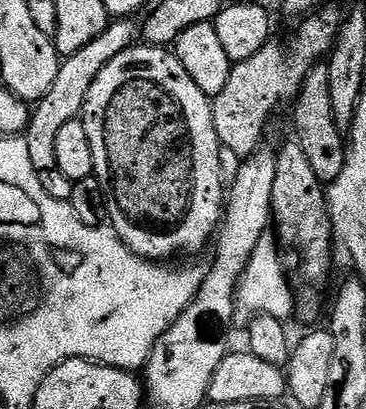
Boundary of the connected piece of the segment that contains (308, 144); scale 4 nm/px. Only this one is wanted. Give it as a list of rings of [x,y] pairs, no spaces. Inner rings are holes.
[[[318,64],[306,76],[304,87],[294,103],[296,109],[295,141],[299,142],[302,152],[310,159],[310,168],[314,168],[314,176],[325,184],[330,184],[342,176],[342,168],[346,164],[348,147],[345,135],[334,124],[334,108],[330,108],[330,72],[327,65]]]

